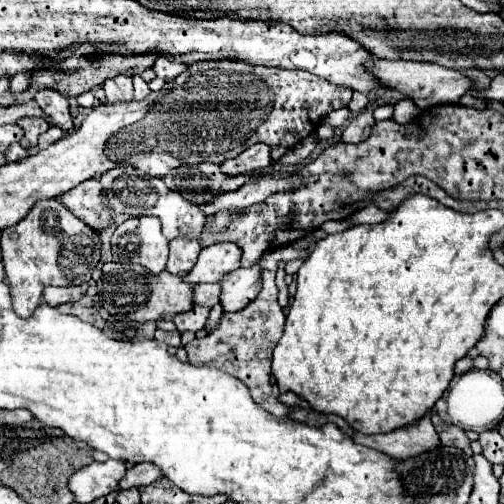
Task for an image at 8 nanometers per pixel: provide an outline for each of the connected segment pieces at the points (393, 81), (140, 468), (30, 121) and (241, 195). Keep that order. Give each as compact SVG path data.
M371 60L367 62L369 74L373 74L385 88L401 92L405 98L415 102L419 108L431 108L437 104L457 104L457 100L471 92L473 82L457 70L441 68L431 62L409 62L409 60Z
M141 462L141 464L135 464L133 468L127 470L127 474L121 478L119 482L119 488L139 488L139 486L147 486L151 482L155 482L157 478L161 478L163 474L155 470L153 464L149 462Z
M33 116L33 118L21 118L17 124L25 130L25 136L23 136L23 140L21 140L21 146L23 146L23 148L37 146L39 134L47 132L47 128L49 128L49 124L47 124L43 118L35 118L35 116Z
M259 178L253 182L247 182L243 186L239 186L235 192L225 192L225 194L217 194L211 202L203 202L197 204L201 208L201 212L205 216L217 214L219 210L231 210L231 208L247 208L251 204L259 204L263 202L267 196L279 192L279 190L287 190L291 188L291 180L285 178Z

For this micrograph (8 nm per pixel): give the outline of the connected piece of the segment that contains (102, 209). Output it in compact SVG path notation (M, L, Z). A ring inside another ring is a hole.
M97 178L89 182L81 182L67 194L61 196L63 206L73 212L79 220L83 220L95 232L103 232L111 224L111 210L103 204L103 186Z

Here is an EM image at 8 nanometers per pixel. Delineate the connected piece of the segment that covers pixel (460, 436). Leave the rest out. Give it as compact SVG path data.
M447 426L443 432L441 432L441 444L443 446L455 446L463 452L471 452L469 448L469 438L465 436L465 430L457 428L457 426Z

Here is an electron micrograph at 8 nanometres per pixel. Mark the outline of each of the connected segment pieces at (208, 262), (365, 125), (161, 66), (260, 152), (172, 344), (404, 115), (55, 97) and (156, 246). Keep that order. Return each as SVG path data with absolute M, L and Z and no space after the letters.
M231 242L213 244L201 250L195 268L187 272L183 280L193 286L201 282L211 282L211 284L221 282L225 274L239 268L239 260L241 260L241 250L237 248L237 244L231 244Z
M363 110L363 112L359 112L357 118L351 120L351 124L343 130L341 140L343 140L343 142L351 142L351 144L363 142L363 140L369 136L373 124L375 124L373 112L371 112L371 110Z
M157 58L155 60L155 74L167 82L171 82L173 78L177 78L181 72L185 72L185 64L183 62L173 62L173 58Z
M253 144L251 148L241 152L237 158L231 158L225 164L221 164L221 172L227 176L239 176L239 174L247 174L253 170L267 168L271 164L269 152L271 152L269 146Z
M157 330L157 332L155 332L155 340L167 342L167 346L169 346L169 352L171 352L171 354L175 354L175 352L177 352L177 348L181 346L179 332L163 332L163 330Z
M401 100L395 104L395 114L393 120L399 124L407 124L413 120L413 116L417 114L417 106L413 106L409 100Z
M41 90L41 94L37 94L35 102L43 110L43 114L49 118L51 126L59 126L67 134L73 132L73 120L71 120L71 114L69 114L69 102L67 102L65 96L61 96L55 90Z
M153 216L131 218L117 226L113 238L113 260L141 264L151 274L165 270L169 242L161 234L161 224Z

